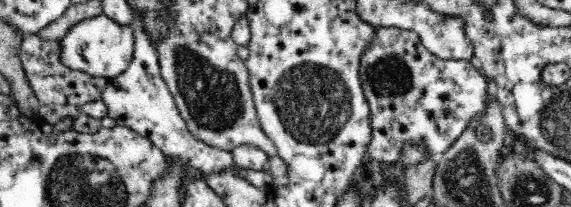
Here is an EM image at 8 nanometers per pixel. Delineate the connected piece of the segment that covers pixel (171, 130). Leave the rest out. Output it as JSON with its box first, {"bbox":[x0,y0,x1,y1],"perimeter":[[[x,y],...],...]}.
{"bbox":[103,17,275,188],"perimeter":[[[137,17],[130,23],[136,31],[135,56],[128,69],[117,78],[109,79],[107,88],[103,90],[103,102],[108,107],[108,116],[123,125],[136,130],[141,136],[152,140],[165,156],[177,155],[189,162],[189,165],[200,169],[204,174],[211,174],[219,170],[233,170],[239,177],[258,188],[274,187],[275,179],[267,170],[253,170],[237,164],[233,153],[209,146],[200,141],[189,131],[187,121],[181,117],[175,99],[163,80],[160,71],[159,52],[150,44],[143,32],[141,22]]]}

